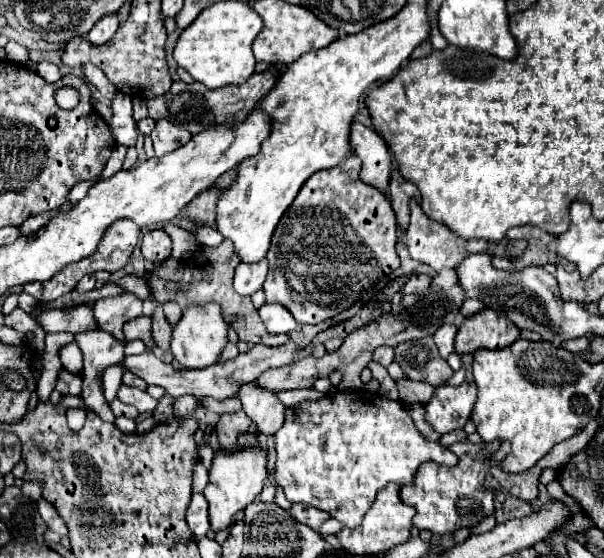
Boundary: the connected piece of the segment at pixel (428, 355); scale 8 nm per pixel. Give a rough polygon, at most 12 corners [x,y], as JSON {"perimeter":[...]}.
{"perimeter":[[432,336],[402,342],[396,362],[410,380],[440,386],[454,374]]}

